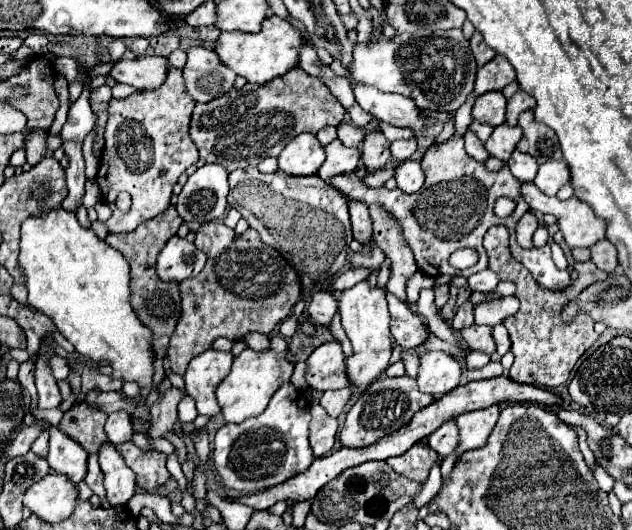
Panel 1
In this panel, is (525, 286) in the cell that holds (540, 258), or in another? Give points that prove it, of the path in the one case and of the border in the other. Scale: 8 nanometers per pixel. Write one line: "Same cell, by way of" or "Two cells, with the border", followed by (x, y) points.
Two cells, with the border (488, 268), (489, 259), (483, 246), (484, 235), (494, 225), (505, 225), (509, 229), (509, 248), (512, 257), (522, 263), (543, 288), (556, 290)

